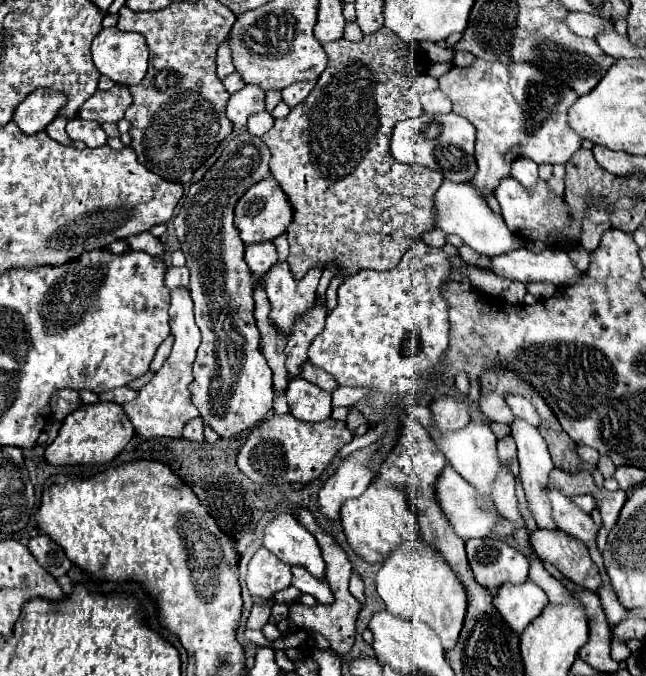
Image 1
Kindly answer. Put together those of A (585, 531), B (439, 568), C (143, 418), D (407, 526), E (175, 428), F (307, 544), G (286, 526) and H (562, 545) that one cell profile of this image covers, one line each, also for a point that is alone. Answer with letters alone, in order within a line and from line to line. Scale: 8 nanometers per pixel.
A
B
C E
D
F G
H

